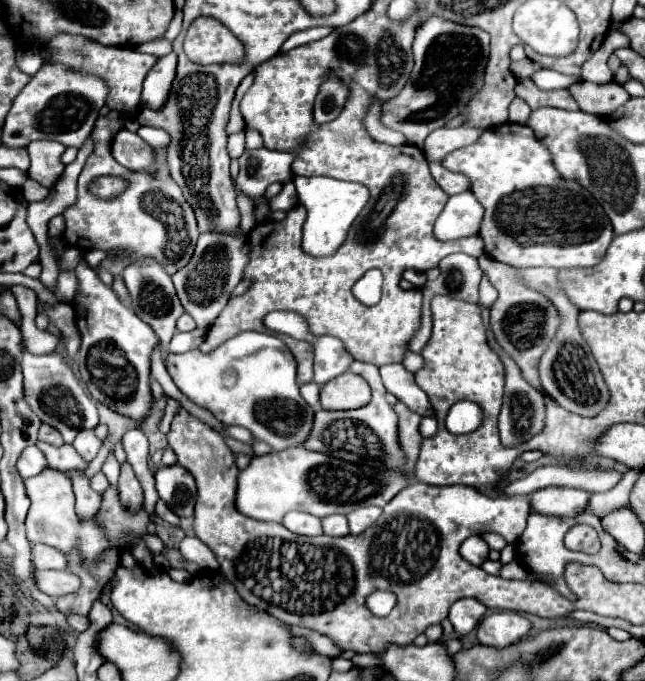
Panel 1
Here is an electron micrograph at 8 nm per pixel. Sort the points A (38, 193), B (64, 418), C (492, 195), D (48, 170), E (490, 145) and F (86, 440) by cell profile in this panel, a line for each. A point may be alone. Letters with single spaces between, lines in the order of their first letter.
A
B
C E
D
F

